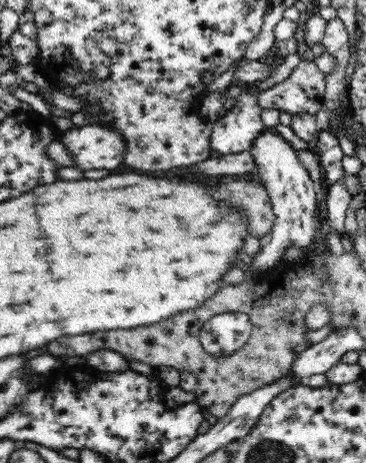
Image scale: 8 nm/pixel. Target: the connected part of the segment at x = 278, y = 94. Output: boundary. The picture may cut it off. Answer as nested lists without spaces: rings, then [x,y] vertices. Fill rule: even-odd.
[[[302,58],[284,81],[259,93],[258,103],[262,109],[316,116],[325,103],[325,76],[315,60]]]

